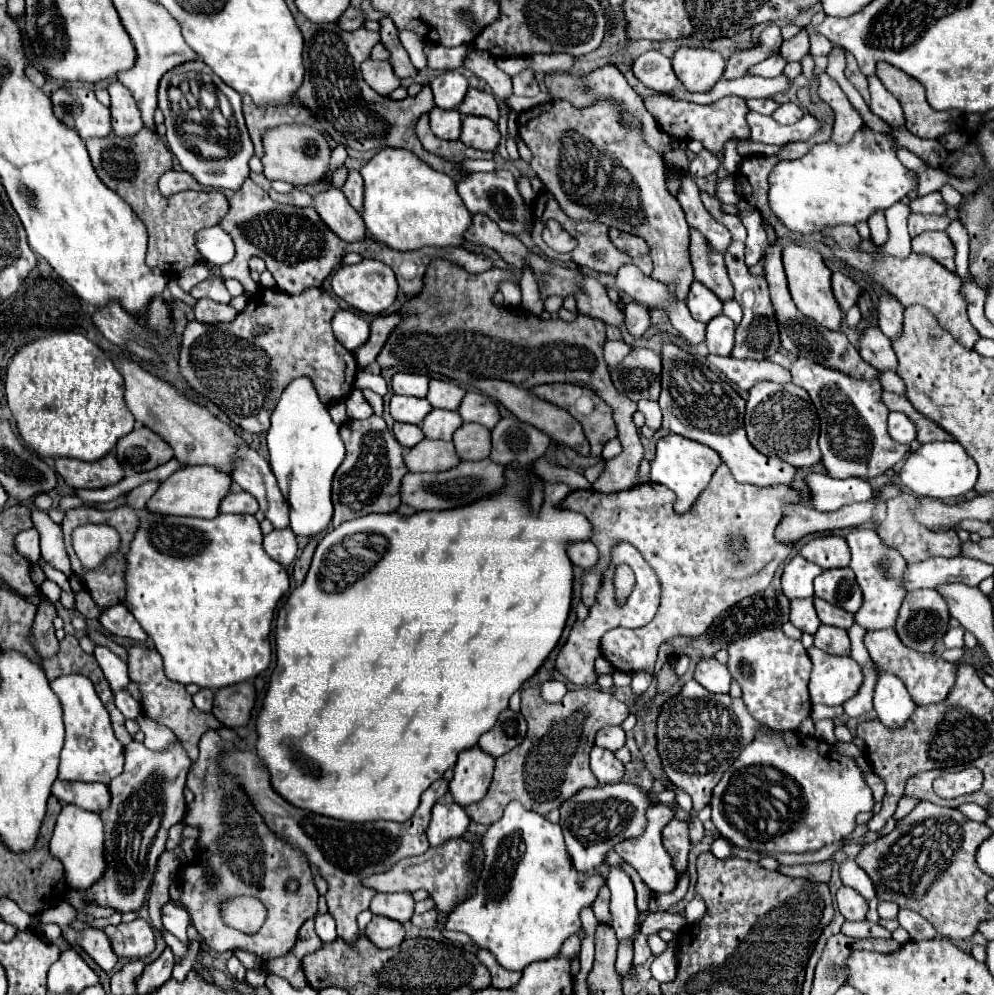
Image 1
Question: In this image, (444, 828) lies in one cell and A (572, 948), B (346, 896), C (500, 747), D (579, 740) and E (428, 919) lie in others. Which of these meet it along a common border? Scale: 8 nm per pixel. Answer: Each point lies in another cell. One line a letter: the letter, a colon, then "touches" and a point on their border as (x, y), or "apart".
A: apart
B: touches (429, 823)
C: apart
D: touches (467, 814)
E: apart

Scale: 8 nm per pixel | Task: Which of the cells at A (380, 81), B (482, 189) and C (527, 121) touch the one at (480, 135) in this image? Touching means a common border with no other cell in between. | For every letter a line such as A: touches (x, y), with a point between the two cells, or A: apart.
A: apart
B: apart
C: apart

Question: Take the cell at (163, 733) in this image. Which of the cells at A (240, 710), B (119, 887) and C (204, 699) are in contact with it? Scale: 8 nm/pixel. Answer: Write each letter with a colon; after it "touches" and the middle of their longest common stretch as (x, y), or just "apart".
A: apart
B: touches (158, 750)
C: apart

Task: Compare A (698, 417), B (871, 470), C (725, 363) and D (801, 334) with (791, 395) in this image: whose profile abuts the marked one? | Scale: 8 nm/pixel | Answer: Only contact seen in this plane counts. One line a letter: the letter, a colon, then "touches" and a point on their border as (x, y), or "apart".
A: touches (756, 448)
B: touches (816, 415)
C: touches (769, 381)
D: apart

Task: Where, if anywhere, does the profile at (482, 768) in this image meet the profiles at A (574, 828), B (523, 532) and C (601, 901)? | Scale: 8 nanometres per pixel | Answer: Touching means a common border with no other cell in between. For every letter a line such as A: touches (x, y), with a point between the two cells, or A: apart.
A: apart
B: touches (462, 750)
C: apart

